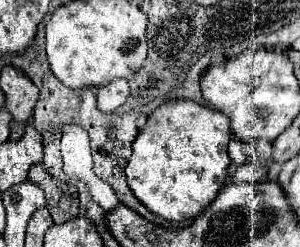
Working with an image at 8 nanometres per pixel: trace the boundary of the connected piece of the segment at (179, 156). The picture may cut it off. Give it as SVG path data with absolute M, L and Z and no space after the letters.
M176 99L176 101L168 101L168 103L164 103L164 105L160 105L150 117L148 117L148 121L146 121L146 125L144 125L144 129L142 129L142 133L138 133L138 137L136 137L136 141L132 143L132 149L134 149L134 155L132 155L132 159L128 161L128 165L126 165L126 179L128 179L128 187L132 189L132 193L138 197L138 201L148 209L148 211L152 211L154 215L158 215L158 217L162 217L162 219L168 219L168 221L186 221L186 219L192 219L192 217L196 217L196 215L200 215L214 199L216 199L216 195L218 195L218 191L222 189L222 185L224 185L224 179L226 179L226 169L228 169L228 165L230 165L230 157L228 157L228 151L226 151L226 147L228 147L228 141L230 141L230 137L232 137L232 133L230 133L230 119L226 117L226 115L222 115L220 111L216 111L216 109L210 109L210 107L206 107L206 105L200 105L200 103L196 103L196 101L188 101L188 99Z

